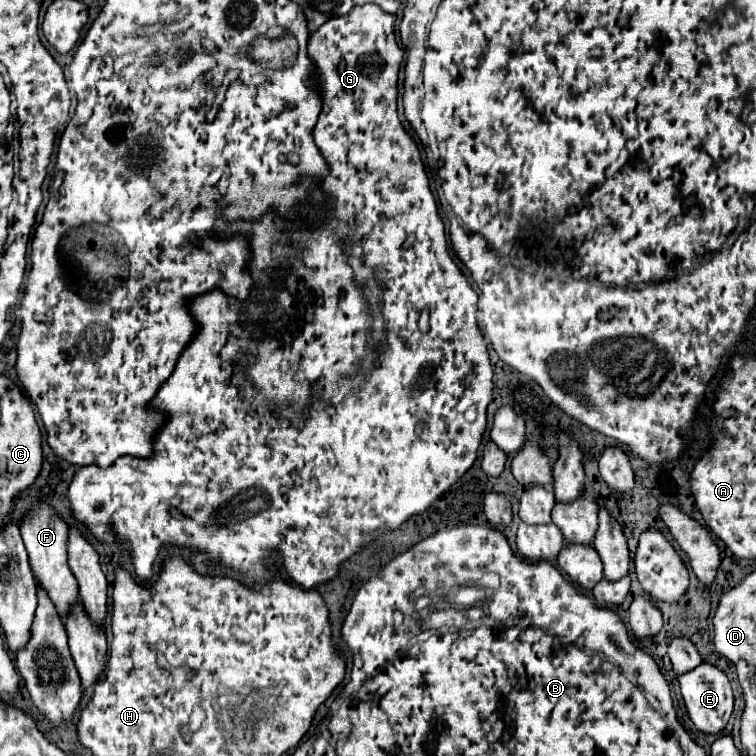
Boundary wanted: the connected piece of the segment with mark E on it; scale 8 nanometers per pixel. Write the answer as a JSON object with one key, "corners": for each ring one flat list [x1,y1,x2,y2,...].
{"corners":[[701,663,693,671,679,677,679,687,681,687,681,695,685,701,687,713,699,731,715,735,725,729,725,725,733,713,733,691,731,691,729,679,723,671,719,671,717,667,713,667,709,663]]}

